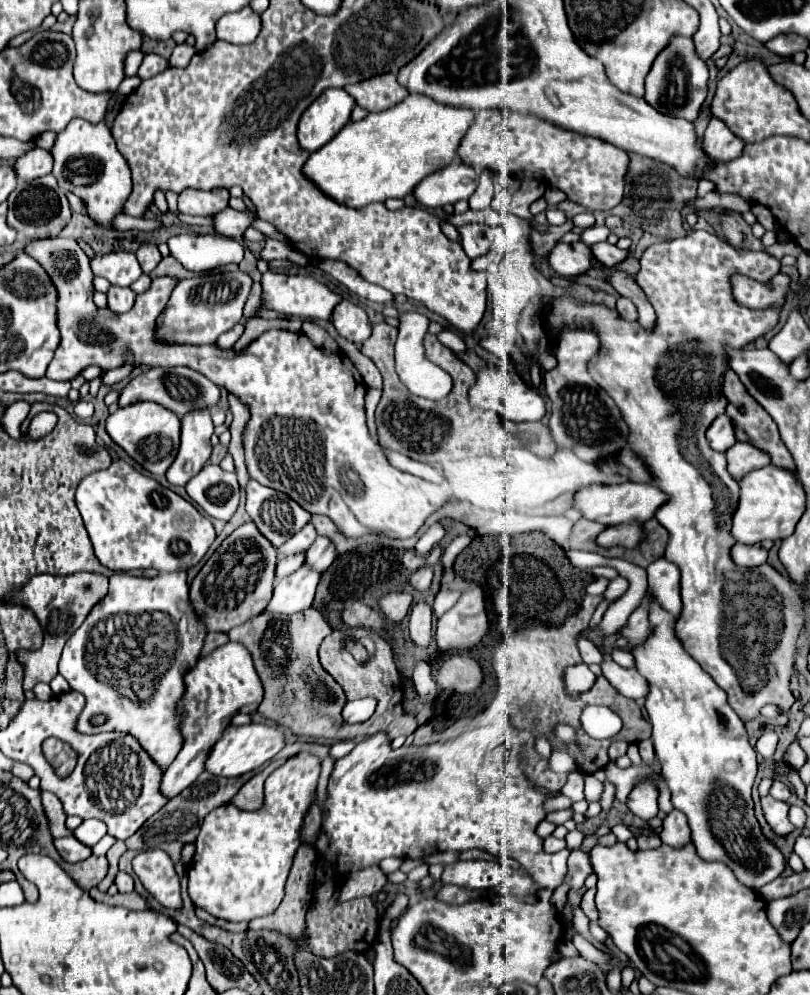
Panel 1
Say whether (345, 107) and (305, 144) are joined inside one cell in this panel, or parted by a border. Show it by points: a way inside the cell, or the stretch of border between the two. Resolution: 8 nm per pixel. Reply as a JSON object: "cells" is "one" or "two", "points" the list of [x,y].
{"cells":"one","points":[[334,103],[324,127]]}

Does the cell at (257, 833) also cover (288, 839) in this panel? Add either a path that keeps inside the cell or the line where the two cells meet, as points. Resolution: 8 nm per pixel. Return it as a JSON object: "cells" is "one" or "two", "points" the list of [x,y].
{"cells":"one","points":[[269,829]]}

